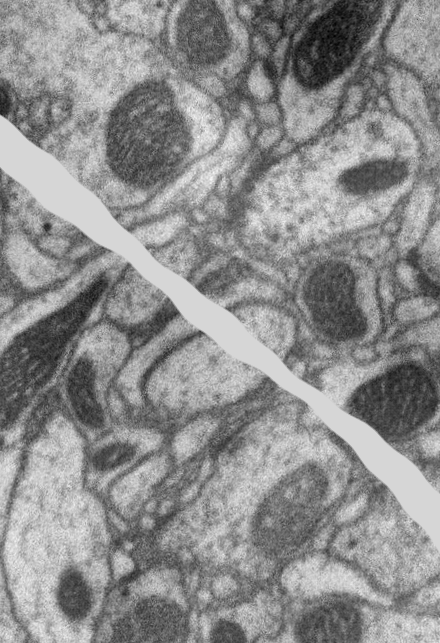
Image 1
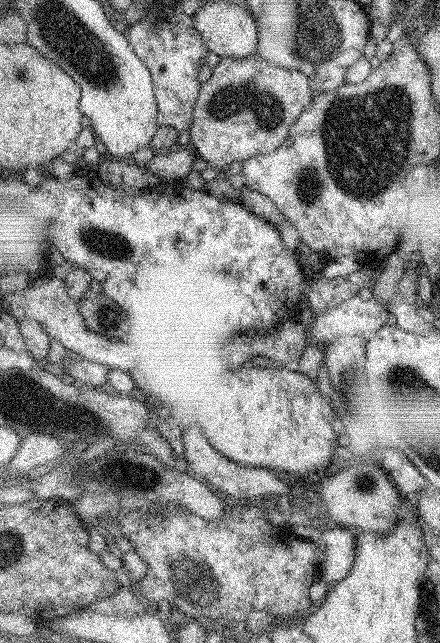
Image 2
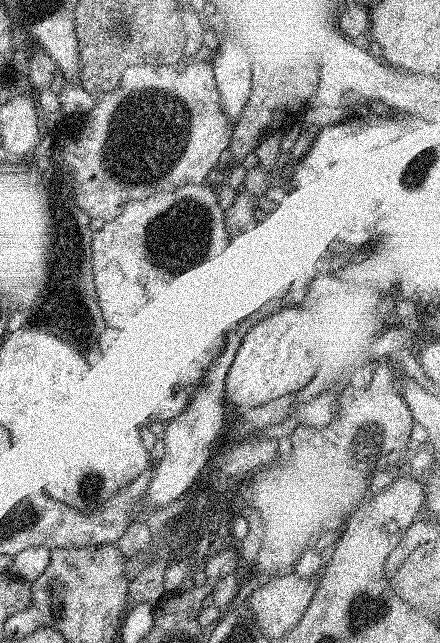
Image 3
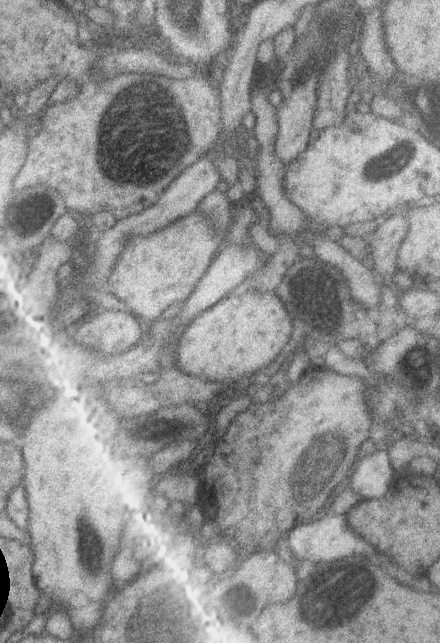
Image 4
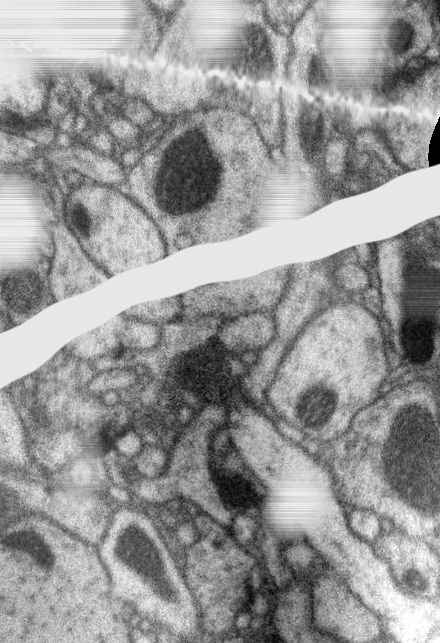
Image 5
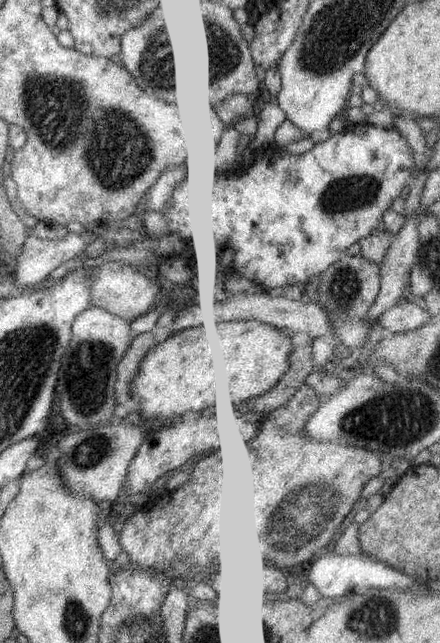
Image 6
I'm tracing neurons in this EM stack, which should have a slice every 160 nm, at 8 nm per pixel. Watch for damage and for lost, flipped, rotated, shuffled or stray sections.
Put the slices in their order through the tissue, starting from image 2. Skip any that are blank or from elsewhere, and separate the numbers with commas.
2, 6, 1, 4, 3, 5

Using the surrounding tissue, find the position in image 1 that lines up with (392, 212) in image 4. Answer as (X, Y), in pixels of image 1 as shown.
(405, 213)

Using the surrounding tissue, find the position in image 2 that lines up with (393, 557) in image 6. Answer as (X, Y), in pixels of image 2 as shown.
(73, 603)

